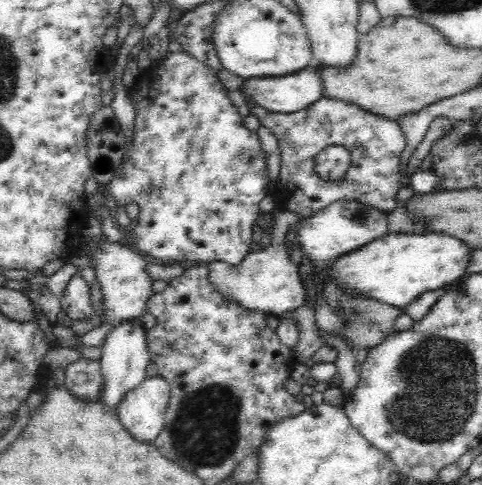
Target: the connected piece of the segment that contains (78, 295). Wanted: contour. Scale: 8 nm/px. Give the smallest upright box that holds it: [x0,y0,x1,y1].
[59,273,97,320]

